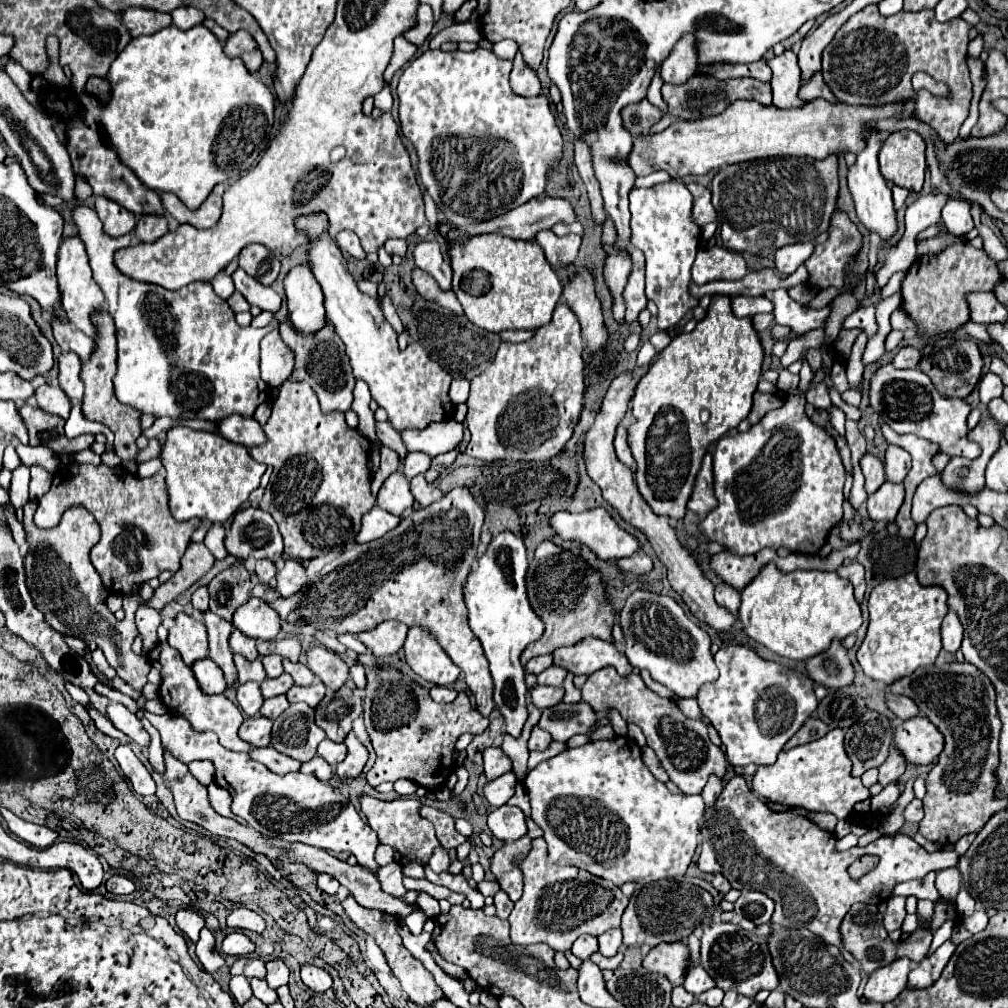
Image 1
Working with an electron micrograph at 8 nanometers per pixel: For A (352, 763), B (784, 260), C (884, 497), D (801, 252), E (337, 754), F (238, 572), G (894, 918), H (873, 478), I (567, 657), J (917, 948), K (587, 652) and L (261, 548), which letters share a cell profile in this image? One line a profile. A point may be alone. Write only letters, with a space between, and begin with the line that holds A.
A
B D
C
E
F
G
H
I K
J
L

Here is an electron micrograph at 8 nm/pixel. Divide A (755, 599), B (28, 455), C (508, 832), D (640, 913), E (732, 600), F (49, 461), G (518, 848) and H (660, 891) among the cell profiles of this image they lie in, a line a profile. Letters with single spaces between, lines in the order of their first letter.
A
B F
C
D H
E
G

